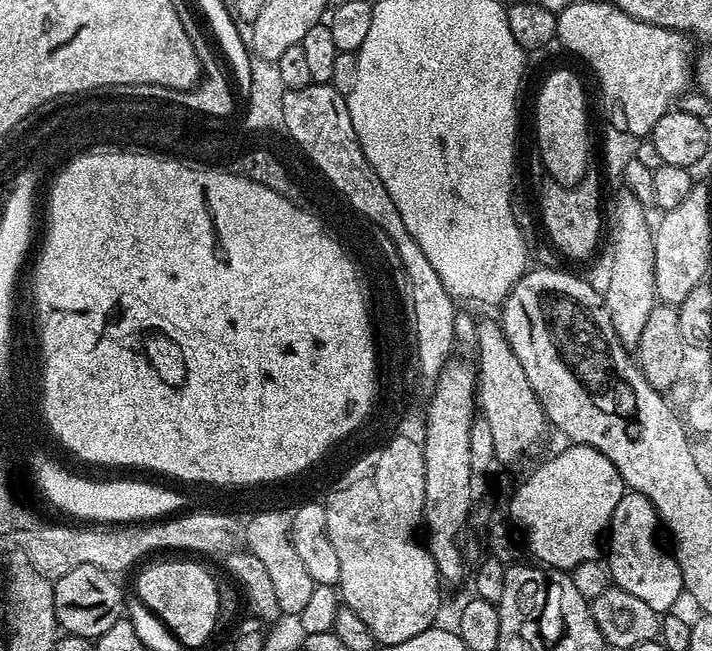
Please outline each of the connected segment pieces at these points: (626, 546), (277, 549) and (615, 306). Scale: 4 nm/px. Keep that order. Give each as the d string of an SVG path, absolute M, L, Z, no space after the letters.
M628 490L618 502L606 544L612 547L612 553L608 556L608 568L612 571L611 583L626 590L626 594L634 594L634 598L646 602L650 610L665 614L677 607L675 604L679 602L680 595L685 595L686 589L675 555L660 545L660 532L660 514L650 498L646 498L646 494Z
M268 512L268 516L260 516L248 520L244 532L247 551L262 562L267 575L272 579L272 585L278 597L278 606L285 617L299 617L301 610L307 605L310 594L314 594L316 585L298 559L298 550L292 541L292 527L289 525L289 516L280 516L280 512Z
M630 192L620 195L613 210L610 230L610 255L597 257L596 263L604 277L602 295L605 307L611 315L611 322L620 340L627 347L635 347L641 338L650 312L655 308L656 295L656 259L654 258L655 233L648 224L644 212L645 205Z

